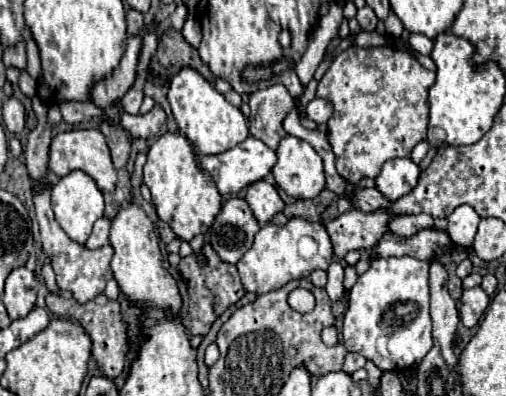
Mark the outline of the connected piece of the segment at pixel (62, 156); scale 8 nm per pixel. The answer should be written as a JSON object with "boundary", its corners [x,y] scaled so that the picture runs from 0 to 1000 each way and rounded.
{"boundary":[[[150,323],[150,328],[111,338],[103,364],[99,364],[95,424],[111,444],[130,444],[142,429],[162,429],[190,455],[190,465],[202,485],[221,485],[225,470],[229,470],[229,424],[221,419],[209,348],[206,348],[206,338],[198,338],[198,328],[186,328],[186,323],[174,323],[174,328],[170,323]]]}

